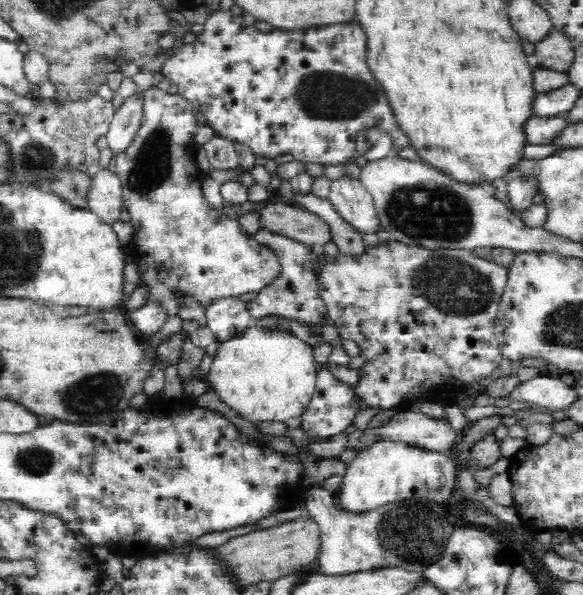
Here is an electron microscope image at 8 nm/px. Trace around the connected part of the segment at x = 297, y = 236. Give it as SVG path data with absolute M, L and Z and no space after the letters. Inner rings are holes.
M282 201L267 202L256 209L259 229L270 231L308 247L323 247L331 240L328 224L302 207Z

